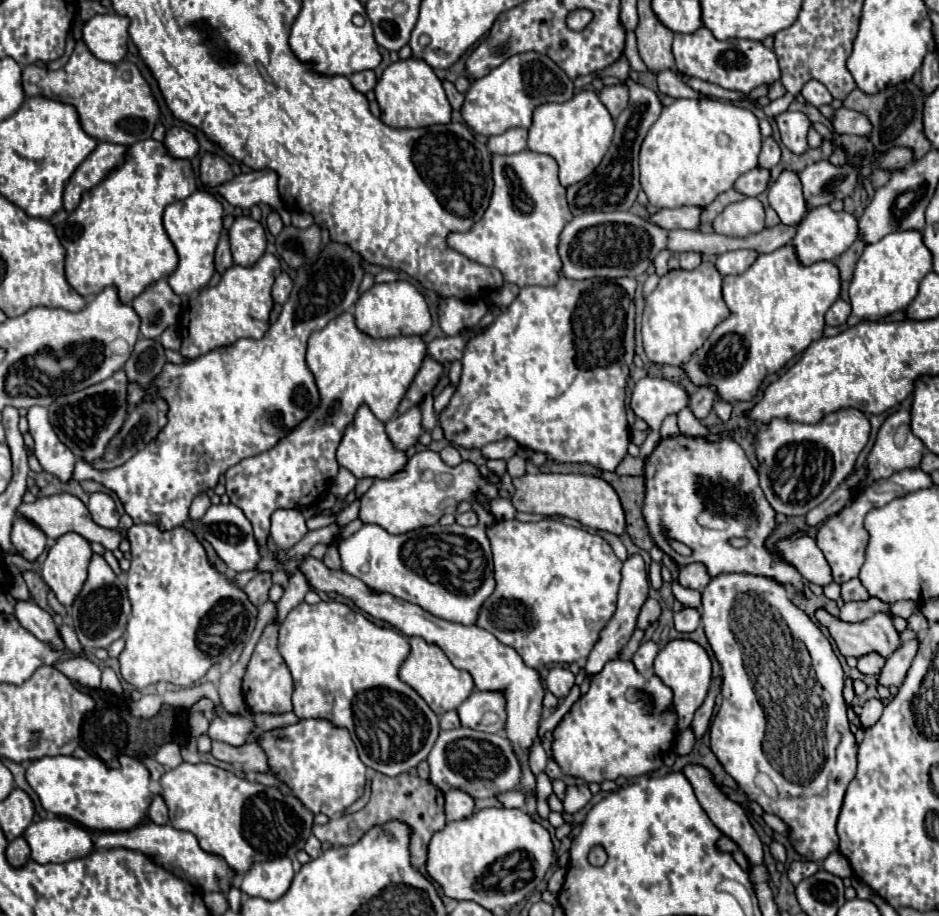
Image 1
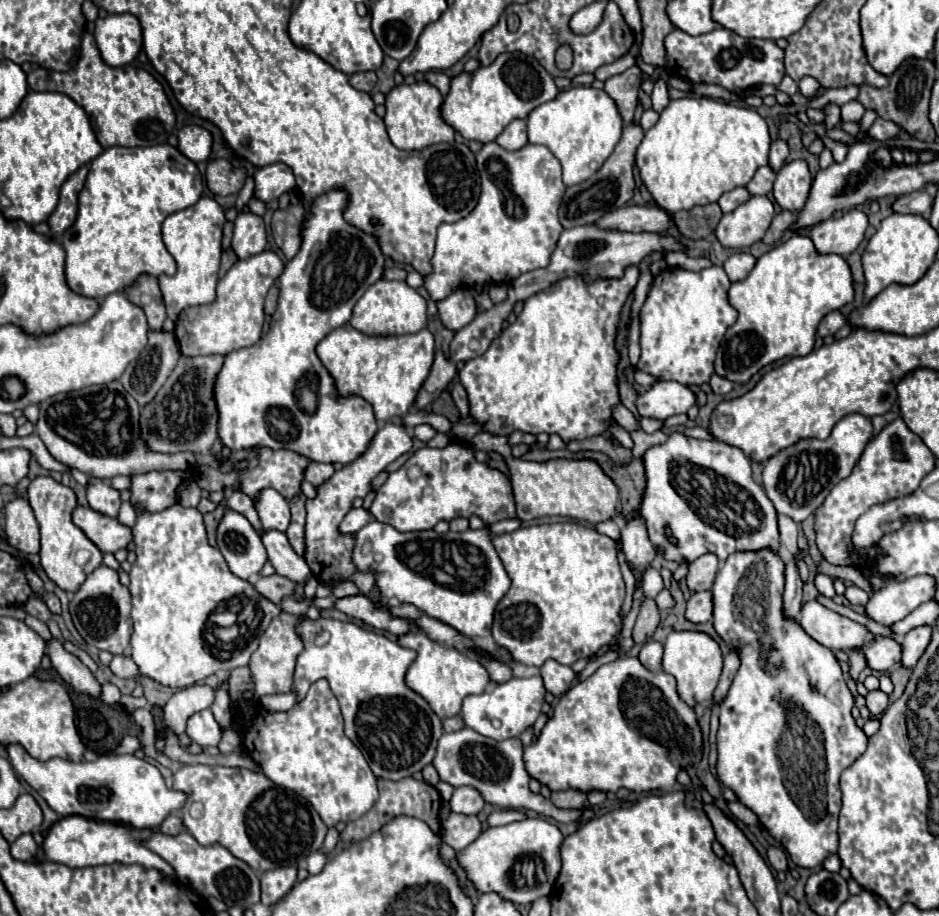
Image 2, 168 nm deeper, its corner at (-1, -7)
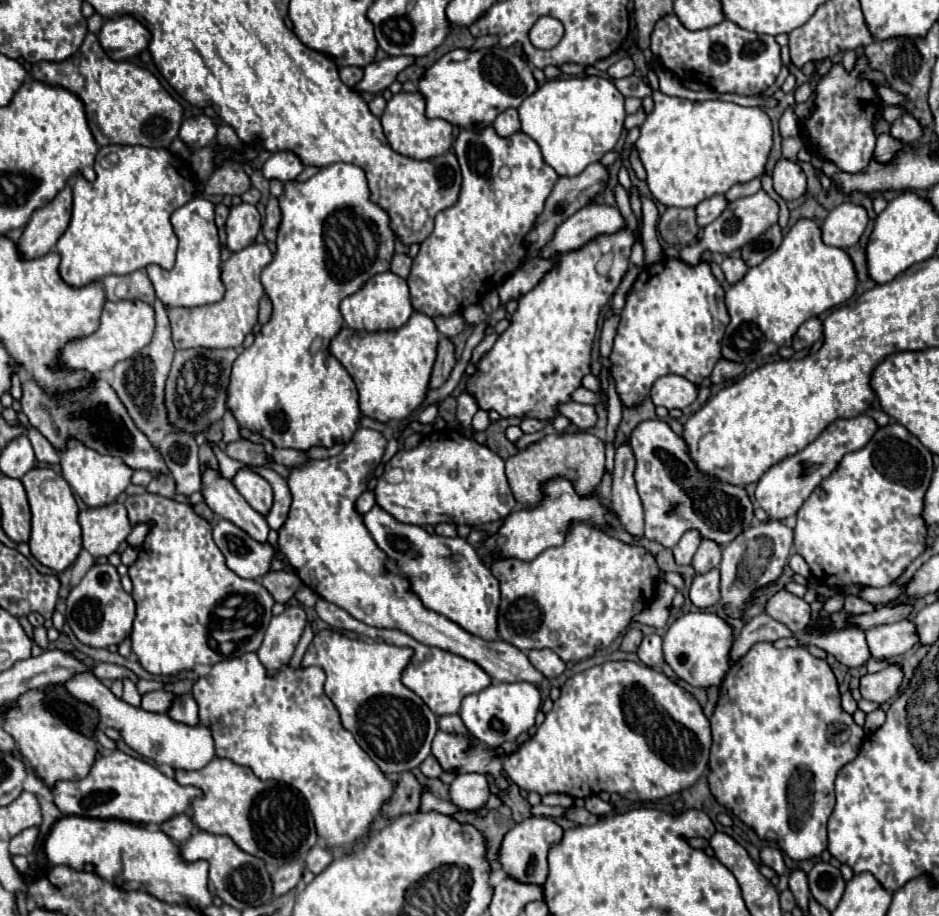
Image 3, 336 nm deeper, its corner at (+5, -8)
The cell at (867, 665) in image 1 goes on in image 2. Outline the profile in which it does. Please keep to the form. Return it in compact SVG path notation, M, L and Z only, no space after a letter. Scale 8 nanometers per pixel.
M878 636L872 644L864 648L868 666L876 672L886 672L894 664L900 662L902 658L902 646L890 636Z

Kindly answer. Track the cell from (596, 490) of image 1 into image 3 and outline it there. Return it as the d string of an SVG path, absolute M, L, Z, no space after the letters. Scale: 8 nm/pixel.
M590 433L576 435L546 435L542 441L522 449L518 455L506 459L506 477L514 499L522 505L540 505L542 503L542 483L546 479L558 479L558 475L566 475L566 479L574 479L578 483L578 491L590 491L590 487L598 487L604 477L604 441Z

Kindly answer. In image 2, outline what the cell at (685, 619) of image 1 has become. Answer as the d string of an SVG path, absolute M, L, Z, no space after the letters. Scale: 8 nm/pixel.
M702 590L694 592L692 598L686 604L686 618L694 624L702 624L712 620L712 590Z

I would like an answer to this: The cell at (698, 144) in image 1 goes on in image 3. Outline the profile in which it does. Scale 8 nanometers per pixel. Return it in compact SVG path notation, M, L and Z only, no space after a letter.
M654 91L654 109L640 127L636 151L648 173L648 187L666 207L696 207L700 201L726 193L736 183L748 183L764 173L772 149L772 123L760 107L740 107L726 101L688 101Z

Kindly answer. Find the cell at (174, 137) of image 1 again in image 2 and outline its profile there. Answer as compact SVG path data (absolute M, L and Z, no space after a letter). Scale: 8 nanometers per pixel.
M184 126L178 132L178 148L192 162L202 162L208 158L212 148L212 134L202 126Z

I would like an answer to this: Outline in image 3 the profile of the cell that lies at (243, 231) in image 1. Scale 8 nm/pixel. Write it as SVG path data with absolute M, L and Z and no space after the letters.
M240 203L230 209L230 217L226 221L226 233L228 233L226 245L232 253L254 243L258 231L260 231L260 213L254 205Z

